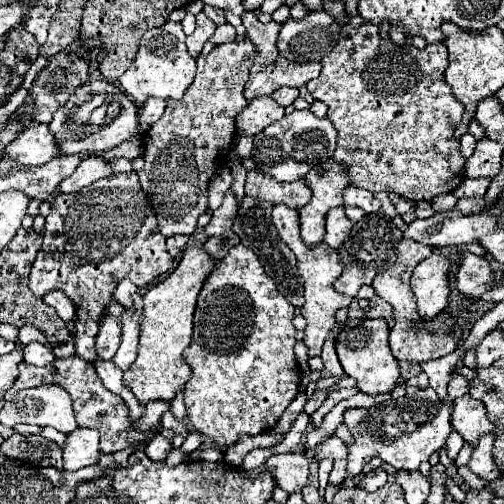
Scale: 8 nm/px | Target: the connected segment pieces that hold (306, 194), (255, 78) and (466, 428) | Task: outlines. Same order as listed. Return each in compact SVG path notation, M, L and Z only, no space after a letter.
M261 170L247 172L245 194L257 200L269 200L273 204L287 204L293 208L303 208L311 200L311 188L305 180L279 182Z
M245 12L241 18L243 18L243 24L247 28L247 36L257 46L255 64L253 64L253 70L251 70L249 80L245 84L245 98L247 100L259 98L259 96L269 96L269 94L273 94L281 86L295 86L295 88L299 88L299 86L307 84L309 80L313 80L313 78L317 78L321 74L321 60L307 60L307 62L301 64L301 62L293 62L293 60L287 60L287 58L279 56L277 34L281 30L281 24L277 24L277 22L261 24L253 12Z
M465 394L461 398L455 398L451 426L471 446L477 446L479 438L483 434L491 432L491 422L489 422L489 418L485 414L485 406L479 400L471 398L469 394Z

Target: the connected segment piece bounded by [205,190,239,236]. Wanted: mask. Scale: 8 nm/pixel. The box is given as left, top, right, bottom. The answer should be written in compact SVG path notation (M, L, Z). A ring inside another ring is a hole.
M227 190L225 196L223 196L221 206L219 206L217 210L213 210L211 222L209 222L207 228L205 228L207 236L219 236L219 234L223 234L225 230L231 230L237 210L239 210L239 202L237 202L237 198L235 198L233 190Z

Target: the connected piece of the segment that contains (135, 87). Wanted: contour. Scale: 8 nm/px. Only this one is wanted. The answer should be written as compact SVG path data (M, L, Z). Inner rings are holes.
M165 22L159 28L153 28L143 34L137 58L129 66L129 70L119 76L119 86L125 94L137 104L143 106L147 98L175 98L181 100L187 88L193 84L195 76L195 58L189 56L185 48L185 34L179 22Z

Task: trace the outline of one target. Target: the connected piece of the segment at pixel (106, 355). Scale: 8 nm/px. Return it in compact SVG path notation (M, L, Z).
M105 316L97 334L97 356L101 360L113 360L121 344L121 318Z

